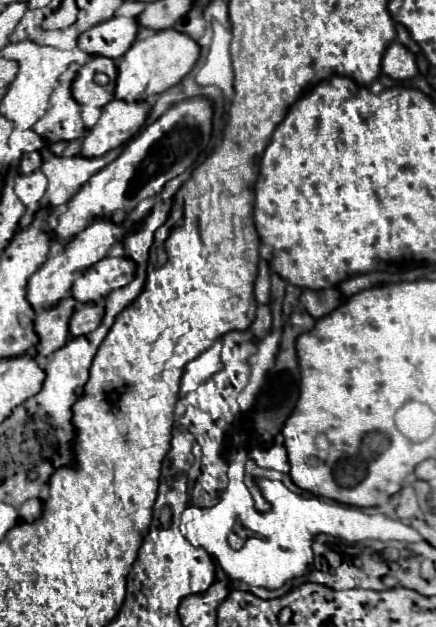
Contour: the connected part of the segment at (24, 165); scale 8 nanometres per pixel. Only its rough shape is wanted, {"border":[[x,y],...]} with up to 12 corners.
{"border":[[38,151],[22,157],[22,173],[32,173],[42,167]]}

